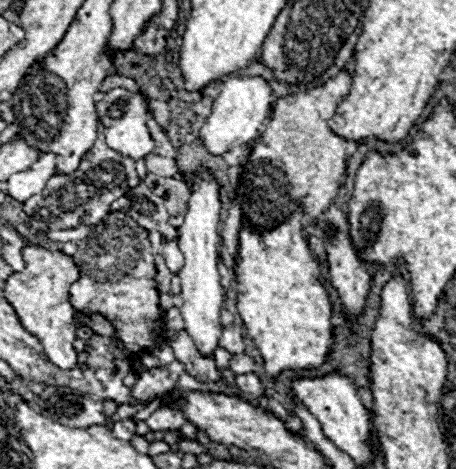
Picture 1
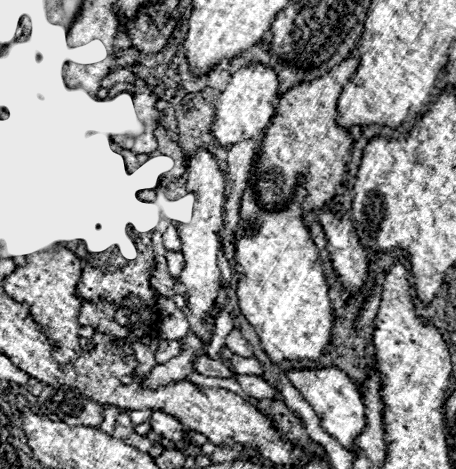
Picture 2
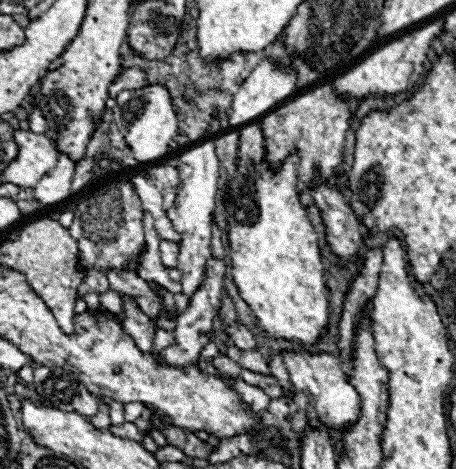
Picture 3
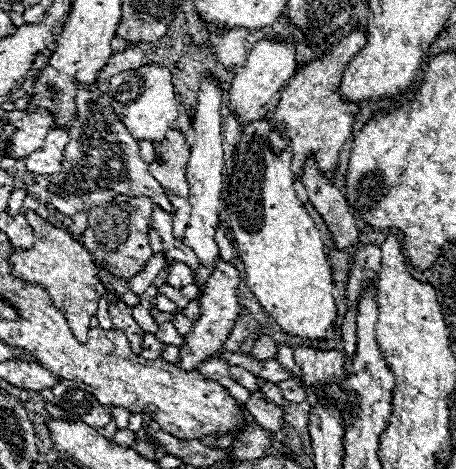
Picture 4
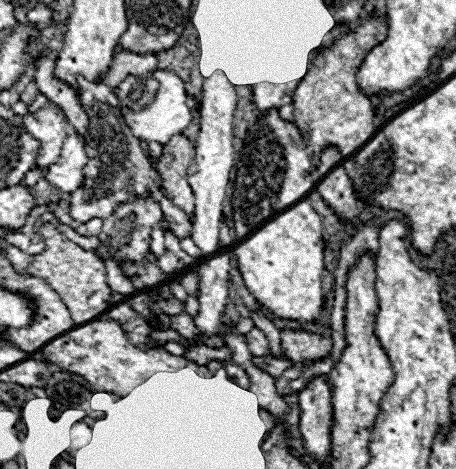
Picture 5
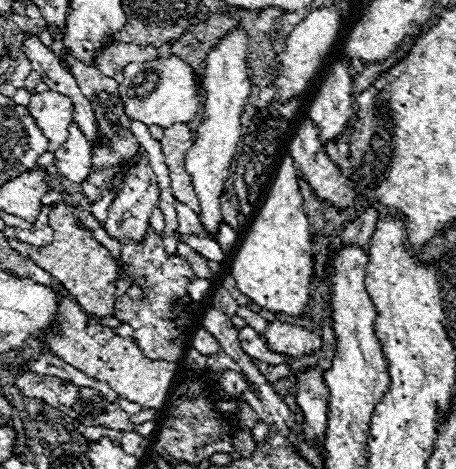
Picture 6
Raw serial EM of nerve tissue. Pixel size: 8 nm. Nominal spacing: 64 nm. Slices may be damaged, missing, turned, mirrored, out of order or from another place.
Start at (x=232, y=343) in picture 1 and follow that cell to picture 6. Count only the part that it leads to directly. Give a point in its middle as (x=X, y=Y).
(x=250, y=343)

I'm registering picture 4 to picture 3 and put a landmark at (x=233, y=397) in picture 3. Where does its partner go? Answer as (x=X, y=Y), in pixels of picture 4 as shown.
(x=241, y=403)

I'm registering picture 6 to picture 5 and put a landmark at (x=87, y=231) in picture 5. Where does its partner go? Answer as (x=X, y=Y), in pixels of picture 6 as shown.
(x=90, y=224)

